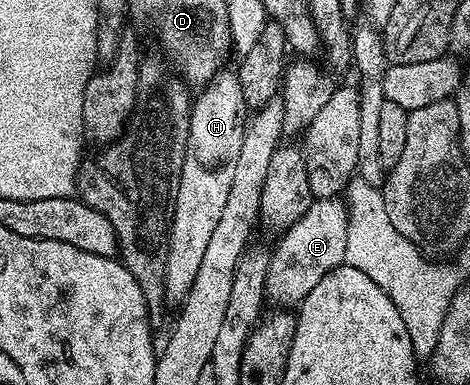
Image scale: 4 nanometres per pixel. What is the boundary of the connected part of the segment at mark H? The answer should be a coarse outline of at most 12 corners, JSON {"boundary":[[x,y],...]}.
{"boundary":[[238,74],[193,98],[164,271],[192,290],[220,222],[248,106]]}

